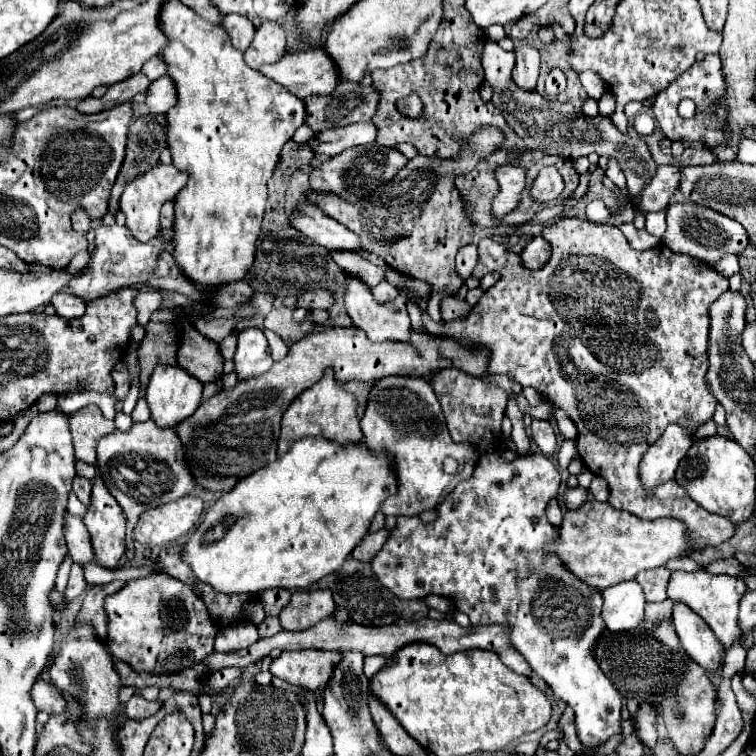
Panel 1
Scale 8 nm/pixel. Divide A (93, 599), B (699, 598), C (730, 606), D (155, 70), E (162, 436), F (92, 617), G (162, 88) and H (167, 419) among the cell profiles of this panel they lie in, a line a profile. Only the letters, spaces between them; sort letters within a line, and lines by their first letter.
A F
B C
D
E
G
H

